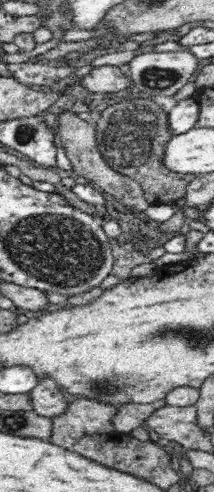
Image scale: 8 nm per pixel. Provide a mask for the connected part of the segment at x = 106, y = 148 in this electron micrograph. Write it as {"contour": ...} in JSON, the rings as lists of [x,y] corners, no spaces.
{"contour":[[[157,94],[148,99],[122,101],[106,108],[95,127],[95,139],[101,157],[112,171],[135,180],[142,189],[148,204],[167,204],[170,200],[185,196],[187,184],[194,175],[174,173],[161,161],[163,148],[172,136],[167,127],[167,111],[177,102],[169,96]]]}

